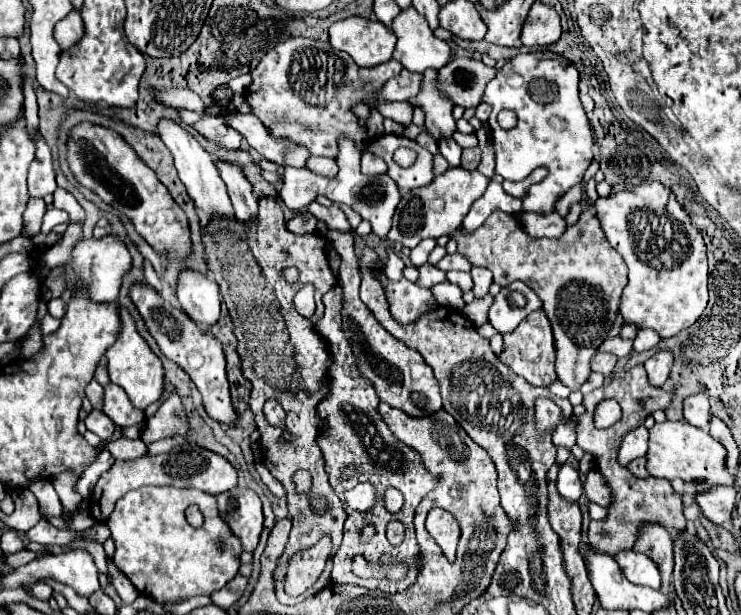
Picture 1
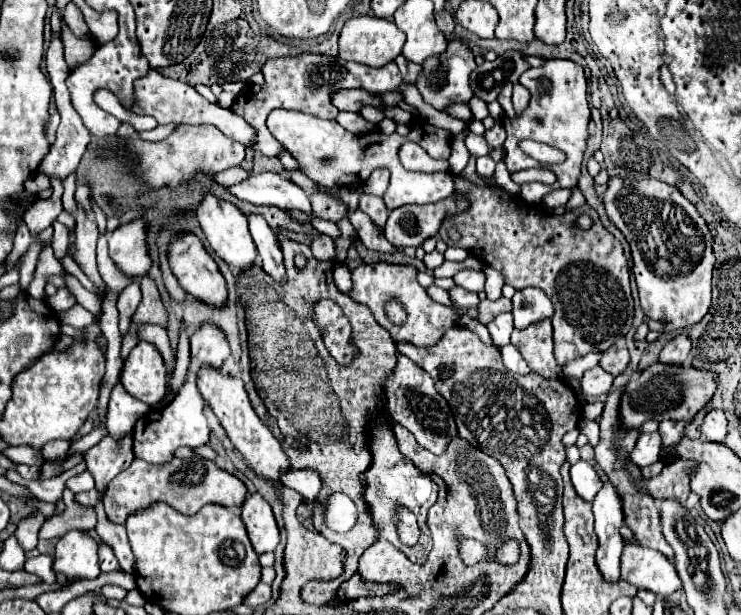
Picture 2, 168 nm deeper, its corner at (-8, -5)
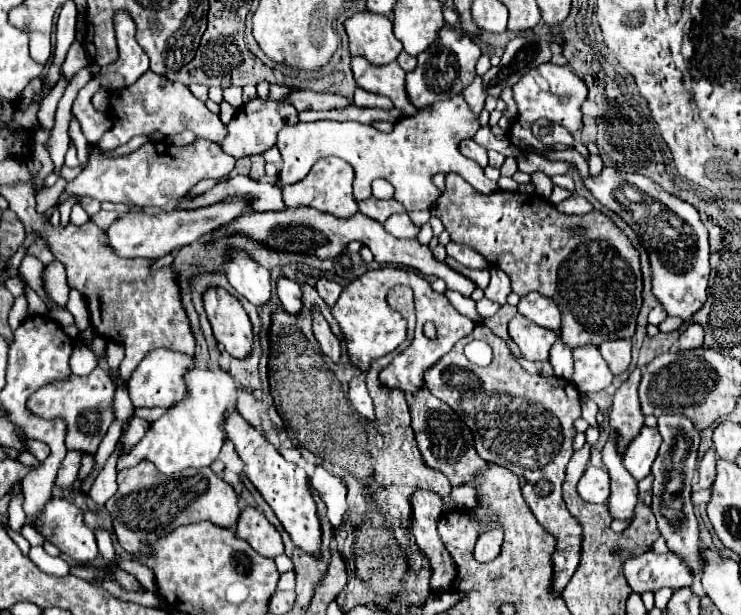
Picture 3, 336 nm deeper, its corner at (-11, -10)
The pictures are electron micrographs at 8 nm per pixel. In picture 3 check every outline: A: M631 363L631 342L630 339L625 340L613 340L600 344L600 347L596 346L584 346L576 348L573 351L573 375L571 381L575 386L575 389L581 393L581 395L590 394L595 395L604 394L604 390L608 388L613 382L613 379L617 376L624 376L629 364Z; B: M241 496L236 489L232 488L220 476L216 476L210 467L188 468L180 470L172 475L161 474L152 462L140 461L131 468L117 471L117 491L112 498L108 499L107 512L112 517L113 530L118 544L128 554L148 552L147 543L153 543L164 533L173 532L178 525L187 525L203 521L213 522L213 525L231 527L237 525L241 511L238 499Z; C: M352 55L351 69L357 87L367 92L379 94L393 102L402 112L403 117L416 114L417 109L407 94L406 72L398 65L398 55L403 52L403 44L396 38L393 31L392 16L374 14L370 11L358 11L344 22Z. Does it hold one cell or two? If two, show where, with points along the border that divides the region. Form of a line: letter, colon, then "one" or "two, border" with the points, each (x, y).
A: two, border (599, 347), (599, 353), (603, 357), (605, 364), (615, 376)
B: one
C: two, border (352, 57), (361, 56), (375, 65), (383, 65), (392, 60), (394, 61)

